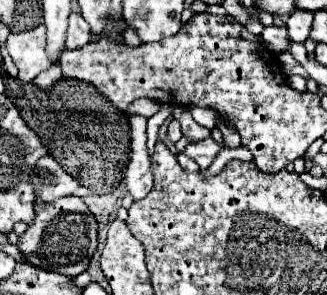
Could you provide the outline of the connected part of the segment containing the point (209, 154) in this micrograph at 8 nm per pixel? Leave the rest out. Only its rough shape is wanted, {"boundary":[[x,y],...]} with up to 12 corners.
{"boundary":[[211,138],[189,142],[183,150],[201,168],[207,168],[223,142]]}

